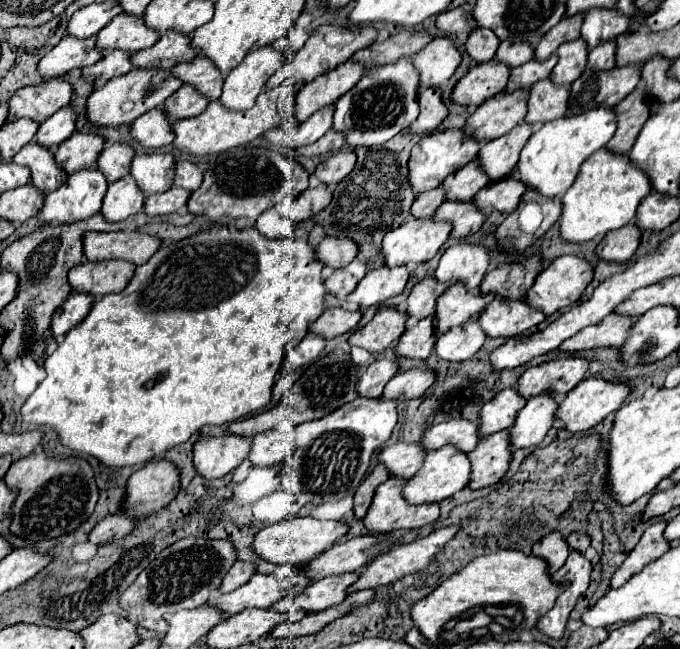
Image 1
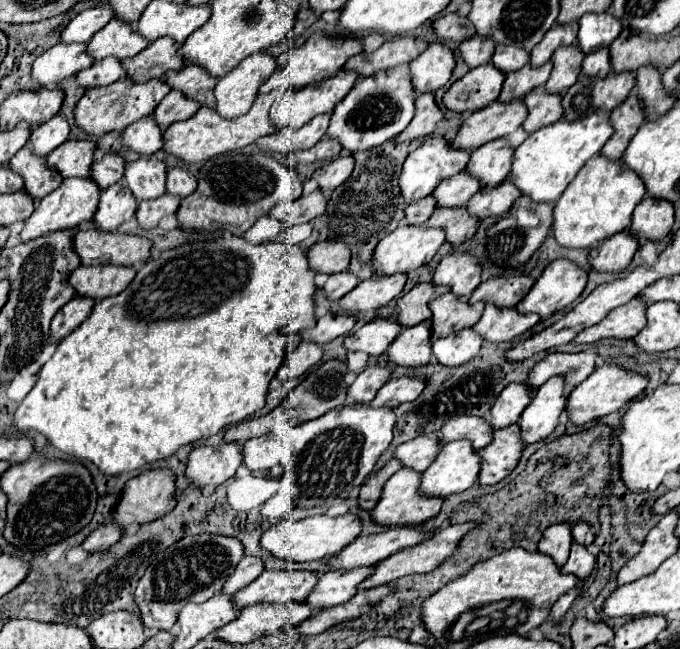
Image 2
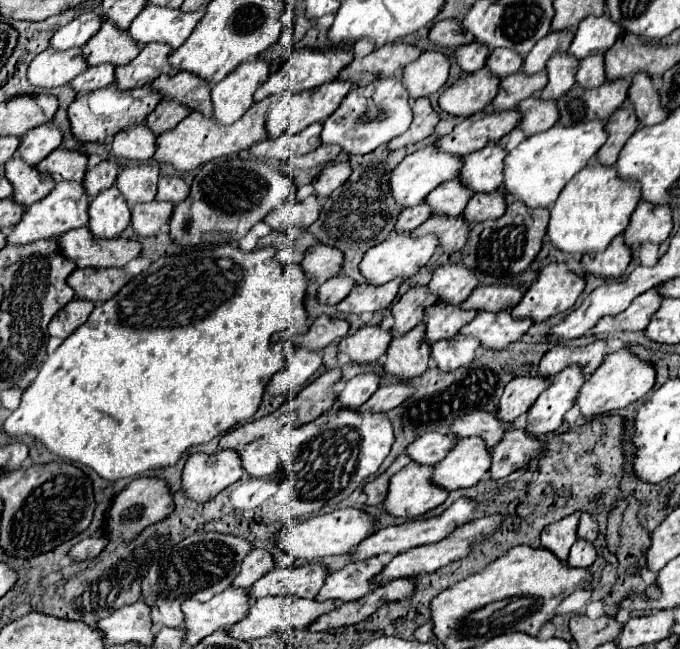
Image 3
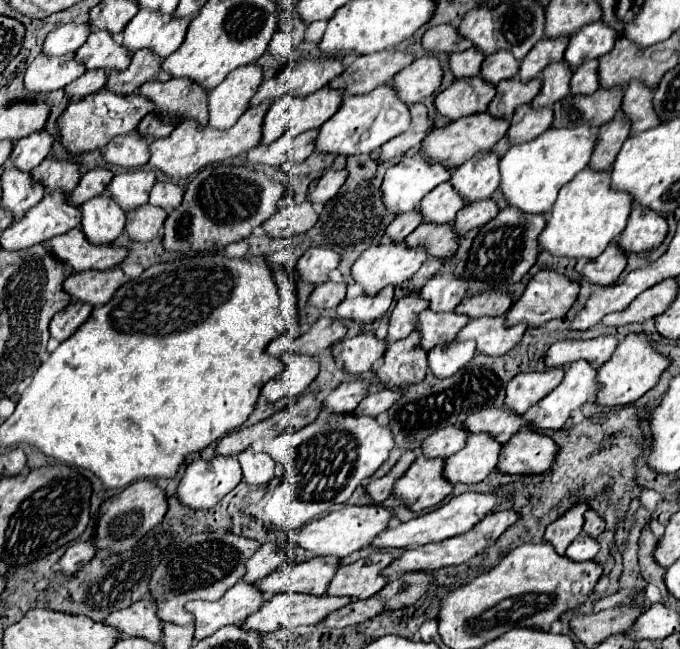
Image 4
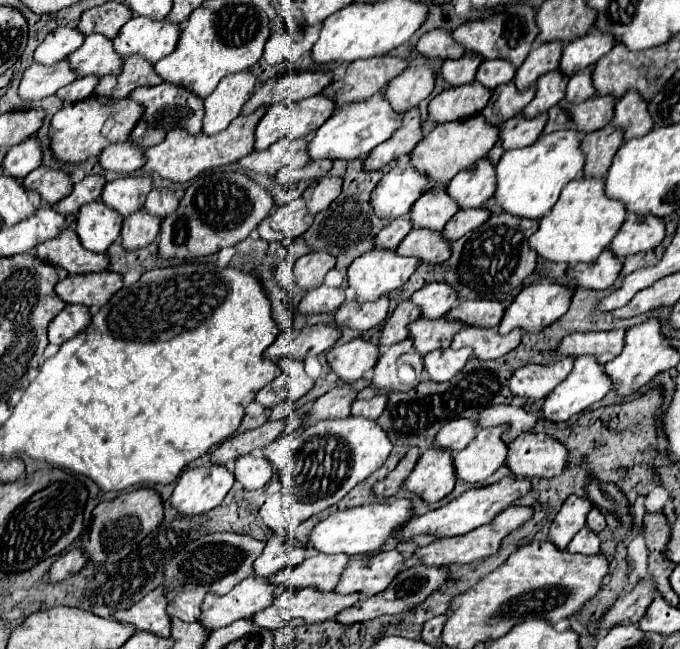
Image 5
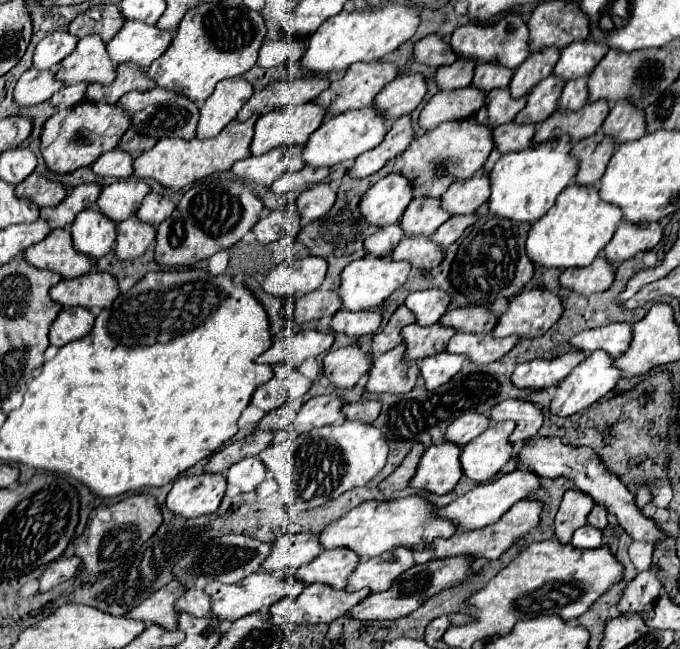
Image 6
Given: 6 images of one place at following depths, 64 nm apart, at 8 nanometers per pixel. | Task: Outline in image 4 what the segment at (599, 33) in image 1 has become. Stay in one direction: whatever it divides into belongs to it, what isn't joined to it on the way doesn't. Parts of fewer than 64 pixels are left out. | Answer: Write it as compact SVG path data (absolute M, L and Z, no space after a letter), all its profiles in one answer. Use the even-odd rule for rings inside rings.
M596 20L592 24L582 26L580 32L576 32L570 38L570 44L564 52L564 60L568 60L572 68L576 68L582 64L582 60L600 58L602 54L610 52L614 42L616 42L616 32L608 28L602 20Z

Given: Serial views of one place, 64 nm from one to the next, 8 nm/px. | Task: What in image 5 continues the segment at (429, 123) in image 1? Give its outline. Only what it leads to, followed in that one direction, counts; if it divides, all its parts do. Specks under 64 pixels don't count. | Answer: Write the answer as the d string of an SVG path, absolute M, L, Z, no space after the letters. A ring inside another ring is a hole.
M412 108L404 114L402 128L398 132L394 132L390 140L386 140L374 152L368 154L368 158L366 158L368 168L382 168L382 166L390 164L392 160L396 160L404 154L410 154L420 140L422 140L422 118L420 118L420 110Z

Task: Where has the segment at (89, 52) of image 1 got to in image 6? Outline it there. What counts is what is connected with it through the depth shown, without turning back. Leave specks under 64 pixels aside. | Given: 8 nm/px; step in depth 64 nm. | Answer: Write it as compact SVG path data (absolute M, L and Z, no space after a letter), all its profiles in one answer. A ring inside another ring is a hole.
M30 68L20 76L14 88L14 100L20 106L34 106L34 104L46 102L62 86L64 82L56 78L56 68L52 70Z

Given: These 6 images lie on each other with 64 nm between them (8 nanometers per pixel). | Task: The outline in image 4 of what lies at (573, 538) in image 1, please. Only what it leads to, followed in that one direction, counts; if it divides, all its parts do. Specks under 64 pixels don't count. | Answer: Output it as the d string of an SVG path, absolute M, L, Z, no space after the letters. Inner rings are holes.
M588 510L588 512L584 514L584 526L582 526L582 530L584 530L590 538L598 538L598 536L602 534L602 530L604 530L604 520L602 520L594 510Z

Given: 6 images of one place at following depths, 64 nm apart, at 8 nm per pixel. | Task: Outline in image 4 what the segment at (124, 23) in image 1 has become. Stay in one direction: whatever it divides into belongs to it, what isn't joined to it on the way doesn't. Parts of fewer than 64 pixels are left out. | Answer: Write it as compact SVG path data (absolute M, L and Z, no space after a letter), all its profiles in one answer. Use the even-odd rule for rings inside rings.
M96 30L90 34L86 44L78 48L76 58L86 66L86 70L122 70L128 68L132 52L124 48L120 40L112 36L108 30Z

